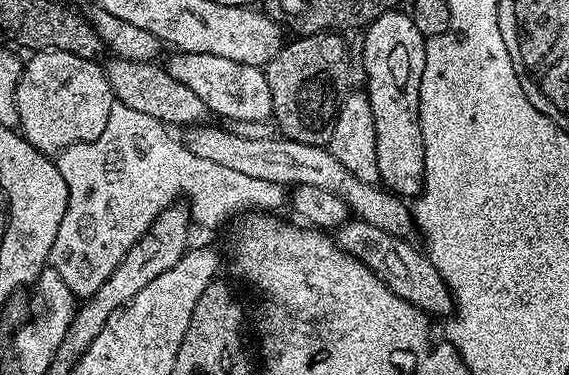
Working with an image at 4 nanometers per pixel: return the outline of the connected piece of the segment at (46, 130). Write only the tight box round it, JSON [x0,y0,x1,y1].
[16,49,115,156]

